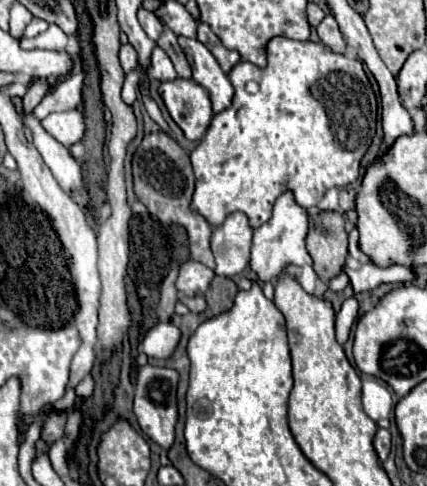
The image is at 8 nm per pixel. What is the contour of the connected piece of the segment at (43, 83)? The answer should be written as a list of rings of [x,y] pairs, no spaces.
[[[31,77],[29,89],[27,89],[25,97],[23,97],[25,111],[31,113],[41,103],[41,99],[45,97],[45,93],[47,93],[47,79],[43,79],[43,77]]]

